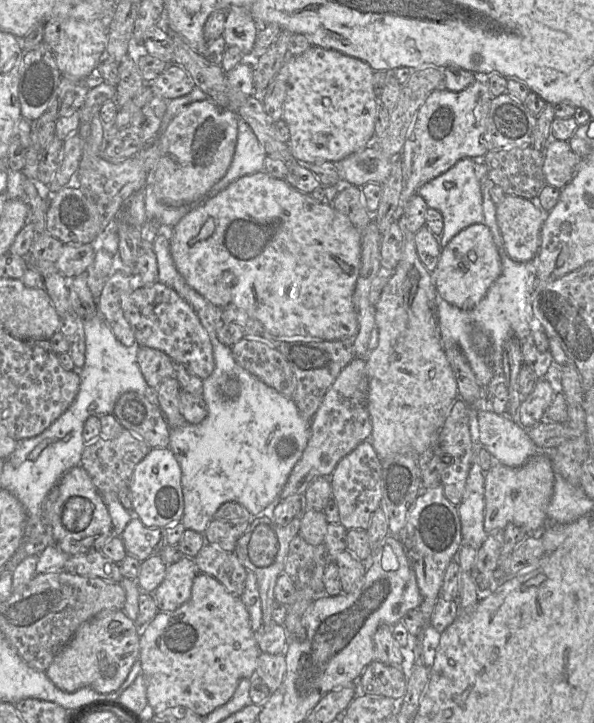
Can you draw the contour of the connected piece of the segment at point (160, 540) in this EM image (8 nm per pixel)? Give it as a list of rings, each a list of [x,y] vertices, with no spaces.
[[[132,516],[120,536],[126,554],[140,562],[159,555],[165,543],[165,528],[148,528]]]

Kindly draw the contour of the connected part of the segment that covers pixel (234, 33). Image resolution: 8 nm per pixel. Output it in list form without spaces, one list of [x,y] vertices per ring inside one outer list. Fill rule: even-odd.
[[[240,6],[229,8],[223,32],[226,45],[238,47],[243,55],[255,53],[259,26],[247,8]]]

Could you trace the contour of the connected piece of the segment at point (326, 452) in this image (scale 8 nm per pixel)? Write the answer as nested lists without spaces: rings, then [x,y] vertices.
[[[355,357],[340,372],[326,392],[316,414],[310,422],[307,445],[293,467],[280,494],[280,499],[304,495],[308,486],[317,478],[330,478],[338,463],[360,443],[369,441],[372,424],[368,411],[368,380],[366,357]]]

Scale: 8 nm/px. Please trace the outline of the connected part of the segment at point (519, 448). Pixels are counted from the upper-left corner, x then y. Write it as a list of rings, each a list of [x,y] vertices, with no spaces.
[[[490,409],[478,411],[479,442],[492,455],[494,463],[519,467],[544,449],[536,446],[527,429],[516,424],[511,417],[503,417]]]

